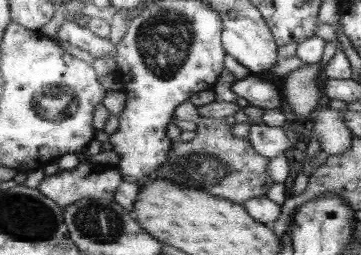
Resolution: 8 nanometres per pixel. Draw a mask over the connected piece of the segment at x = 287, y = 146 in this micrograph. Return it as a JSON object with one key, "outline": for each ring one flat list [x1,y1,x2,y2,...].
{"outline":[[264,122,251,126,247,140,250,145,255,146,256,153,270,159,292,151,295,143,282,128,272,128]]}

